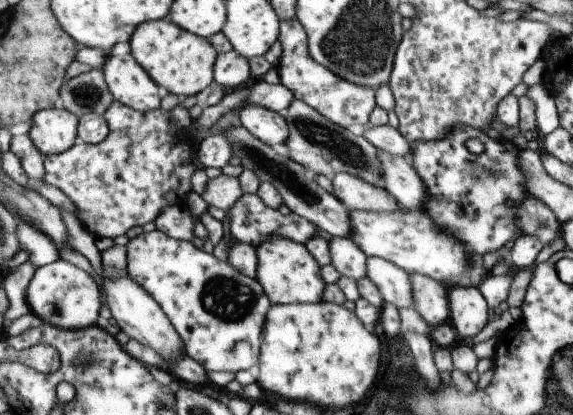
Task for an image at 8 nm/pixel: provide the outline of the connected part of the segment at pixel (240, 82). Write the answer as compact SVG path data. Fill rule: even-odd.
M236 50L219 53L215 66L215 81L221 87L231 87L231 89L249 86L254 78L251 75L248 59Z

